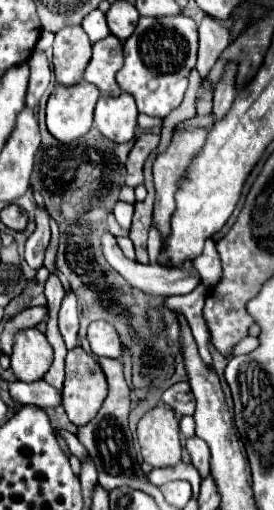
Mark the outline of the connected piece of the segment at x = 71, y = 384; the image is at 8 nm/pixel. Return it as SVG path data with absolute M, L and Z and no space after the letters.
M82 346L68 352L62 406L70 422L78 428L88 424L100 410L106 392L108 384L98 360L86 354Z

